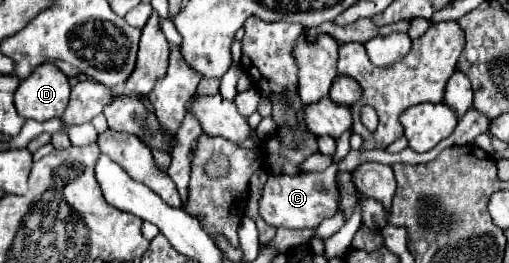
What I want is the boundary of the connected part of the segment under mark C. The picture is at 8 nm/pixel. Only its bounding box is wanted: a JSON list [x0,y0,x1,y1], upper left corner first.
[260,166,340,228]

